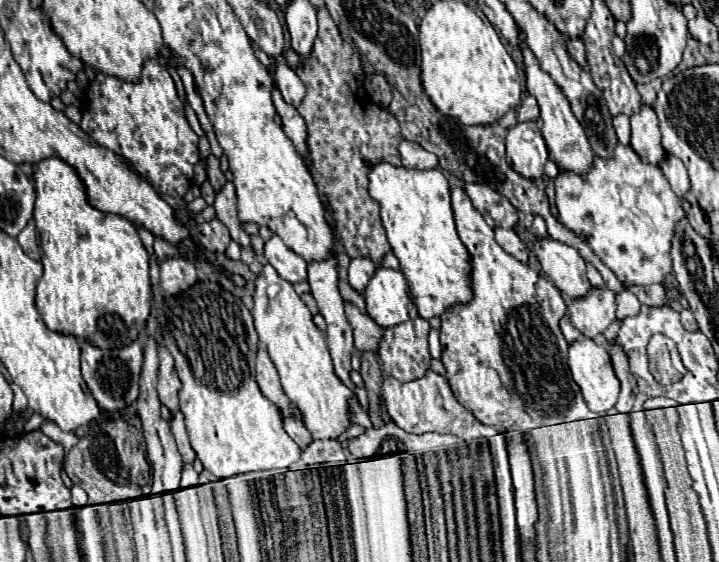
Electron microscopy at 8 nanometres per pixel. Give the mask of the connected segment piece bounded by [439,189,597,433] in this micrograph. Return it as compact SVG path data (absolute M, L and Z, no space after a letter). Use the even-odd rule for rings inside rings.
M451 189L451 203L453 203L453 213L455 213L455 223L457 223L457 233L463 241L463 245L467 247L469 255L471 255L471 265L473 265L473 271L471 271L471 287L473 287L473 301L471 303L465 303L465 305L455 305L451 307L449 311L445 311L441 315L441 329L439 329L439 335L441 335L441 347L443 347L443 355L441 355L441 361L445 365L445 377L457 397L457 401L467 407L481 423L485 425L491 425L495 427L499 433L507 433L507 431L513 431L513 427L517 427L517 431L529 431L529 429L535 429L535 427L543 427L543 425L555 425L555 423L565 423L565 421L577 421L577 419L589 419L589 417L597 417L595 413L589 411L589 407L585 405L583 401L583 395L581 395L581 389L579 385L573 381L573 377L567 377L567 341L565 337L561 335L559 331L559 319L565 315L567 307L565 307L565 301L561 299L561 293L559 289L547 281L545 277L541 277L539 273L535 273L531 267L527 267L525 263L517 261L515 257L511 257L509 253L505 253L497 243L495 243L495 237L493 237L493 227L489 227L483 219L483 215L473 207L469 195L463 191L463 189Z

